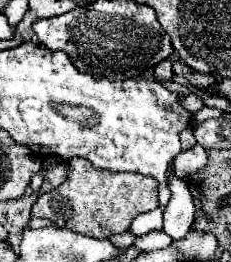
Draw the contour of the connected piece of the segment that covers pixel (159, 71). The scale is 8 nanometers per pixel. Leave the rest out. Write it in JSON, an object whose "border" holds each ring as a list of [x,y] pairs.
{"border":[[[163,59],[163,61],[155,66],[154,73],[164,81],[172,81],[173,71],[171,61],[168,59]]]}

